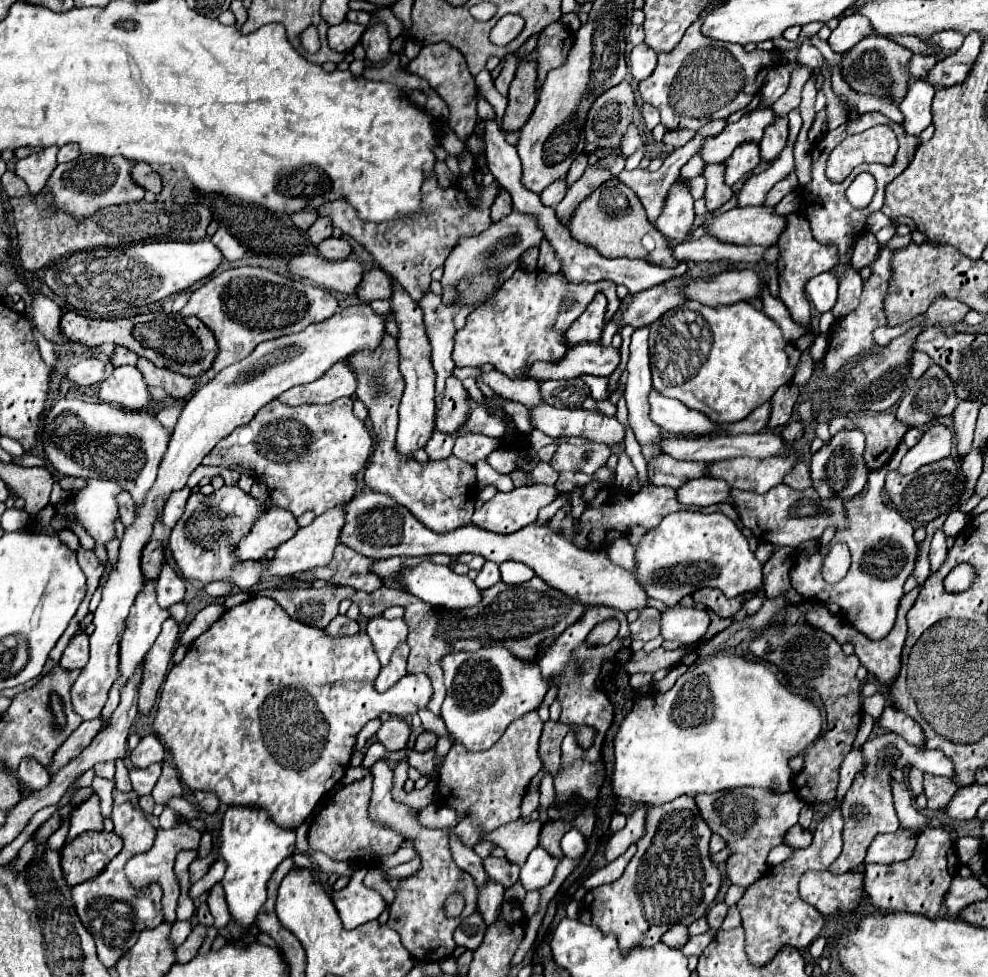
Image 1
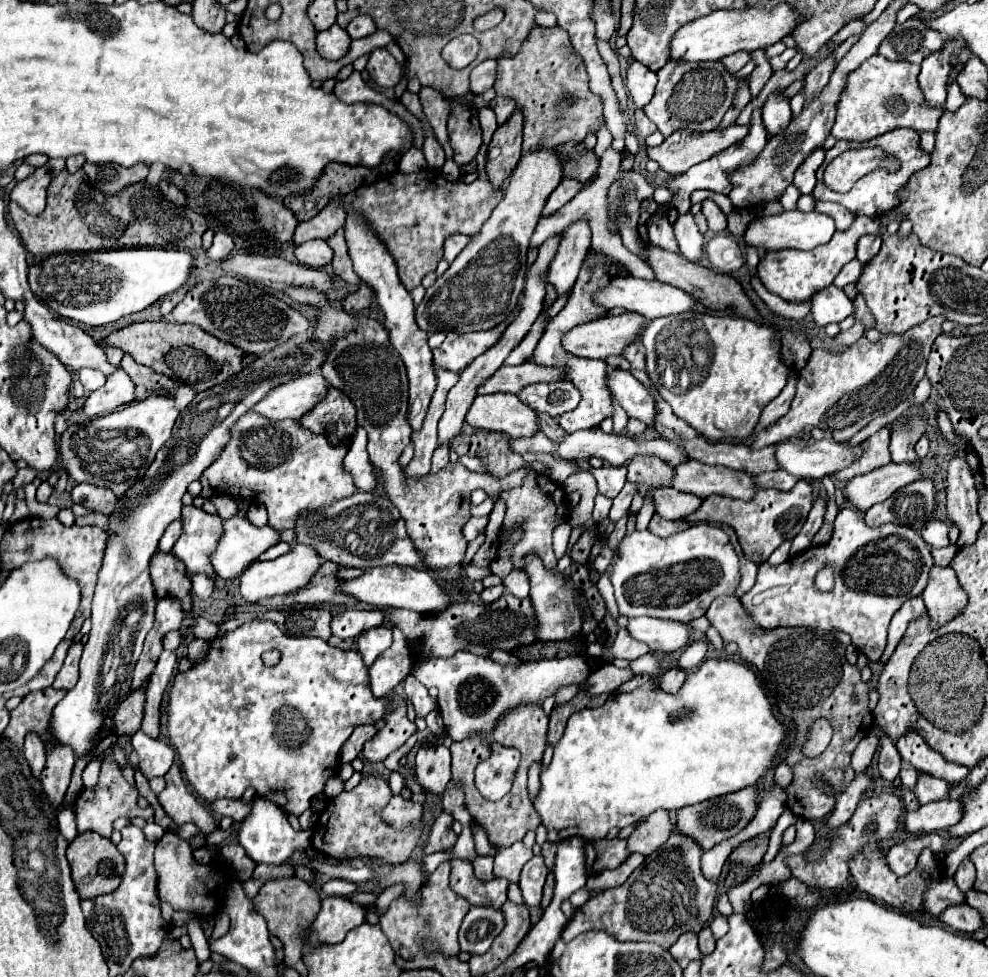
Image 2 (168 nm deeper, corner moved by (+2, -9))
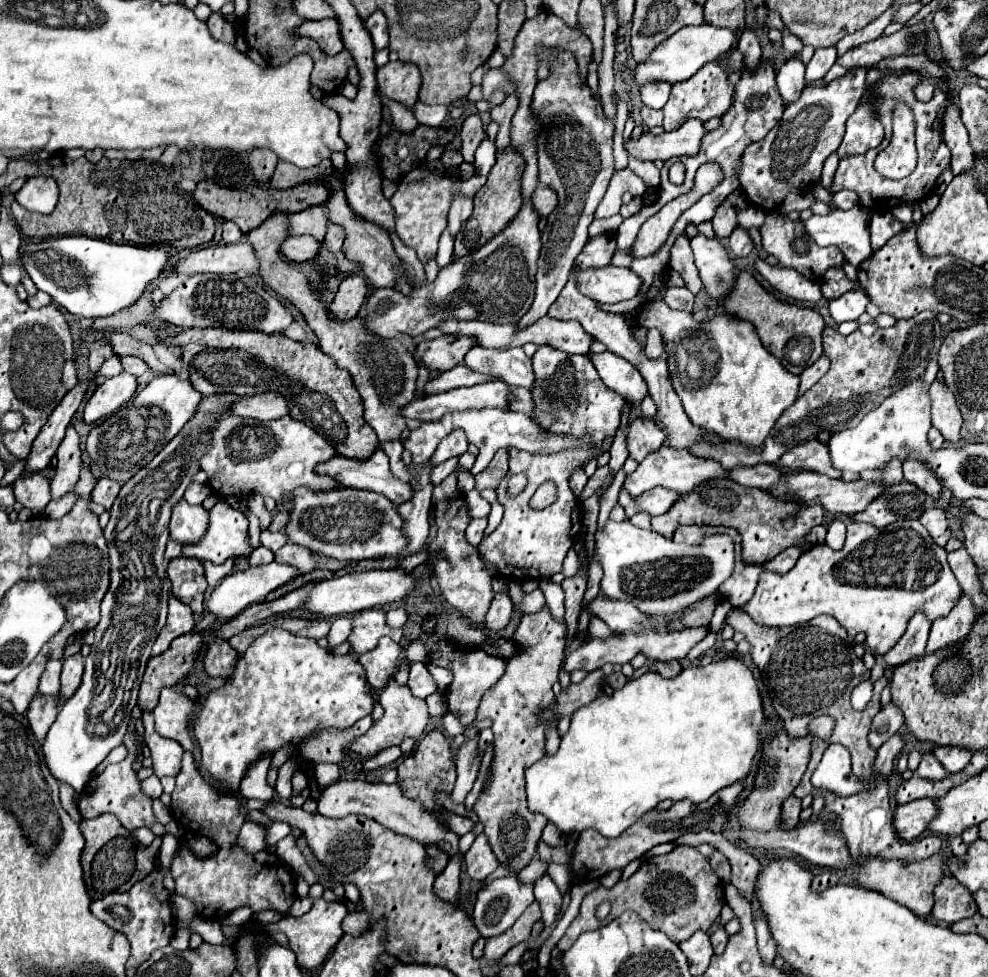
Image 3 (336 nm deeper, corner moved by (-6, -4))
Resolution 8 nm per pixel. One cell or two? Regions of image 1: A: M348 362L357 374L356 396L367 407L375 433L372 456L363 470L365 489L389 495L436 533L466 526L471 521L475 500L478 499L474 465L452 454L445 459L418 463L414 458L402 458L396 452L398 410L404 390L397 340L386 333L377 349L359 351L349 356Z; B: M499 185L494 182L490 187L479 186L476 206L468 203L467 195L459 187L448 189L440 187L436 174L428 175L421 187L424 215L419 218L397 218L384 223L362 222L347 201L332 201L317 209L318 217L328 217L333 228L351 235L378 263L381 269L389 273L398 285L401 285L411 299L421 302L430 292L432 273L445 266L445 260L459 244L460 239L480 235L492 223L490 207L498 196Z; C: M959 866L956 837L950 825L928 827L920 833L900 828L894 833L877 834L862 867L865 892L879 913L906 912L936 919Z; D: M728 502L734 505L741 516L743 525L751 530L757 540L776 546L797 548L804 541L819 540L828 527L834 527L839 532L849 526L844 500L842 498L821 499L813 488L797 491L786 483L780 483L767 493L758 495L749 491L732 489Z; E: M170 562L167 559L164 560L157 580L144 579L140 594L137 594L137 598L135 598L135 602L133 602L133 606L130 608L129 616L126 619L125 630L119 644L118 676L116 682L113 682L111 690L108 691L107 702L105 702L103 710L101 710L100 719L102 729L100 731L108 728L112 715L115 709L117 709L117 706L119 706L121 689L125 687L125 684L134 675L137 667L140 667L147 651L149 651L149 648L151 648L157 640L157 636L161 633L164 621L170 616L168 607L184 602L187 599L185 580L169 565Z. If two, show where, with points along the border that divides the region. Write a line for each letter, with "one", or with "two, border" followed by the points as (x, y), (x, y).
A: one
B: one
C: two, border (917, 833), (914, 848), (905, 860), (888, 864), (864, 864)
D: one
E: two, border (156, 580), (156, 602), (167, 609)

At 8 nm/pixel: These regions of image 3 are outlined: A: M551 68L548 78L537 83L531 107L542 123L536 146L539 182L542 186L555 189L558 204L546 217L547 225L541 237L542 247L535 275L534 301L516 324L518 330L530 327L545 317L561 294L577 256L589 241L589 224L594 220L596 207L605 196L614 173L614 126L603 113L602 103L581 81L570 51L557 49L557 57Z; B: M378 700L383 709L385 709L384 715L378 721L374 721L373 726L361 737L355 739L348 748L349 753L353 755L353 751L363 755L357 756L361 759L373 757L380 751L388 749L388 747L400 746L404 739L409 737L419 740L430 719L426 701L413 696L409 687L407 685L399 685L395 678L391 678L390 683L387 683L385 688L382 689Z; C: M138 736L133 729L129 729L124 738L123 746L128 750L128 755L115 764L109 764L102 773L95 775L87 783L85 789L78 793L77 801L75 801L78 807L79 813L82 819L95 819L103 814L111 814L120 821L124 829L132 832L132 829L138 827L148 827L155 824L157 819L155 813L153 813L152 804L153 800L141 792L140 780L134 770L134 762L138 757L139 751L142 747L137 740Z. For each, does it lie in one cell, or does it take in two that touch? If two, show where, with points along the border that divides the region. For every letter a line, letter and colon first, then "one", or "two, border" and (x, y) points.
A: one
B: one
C: one

